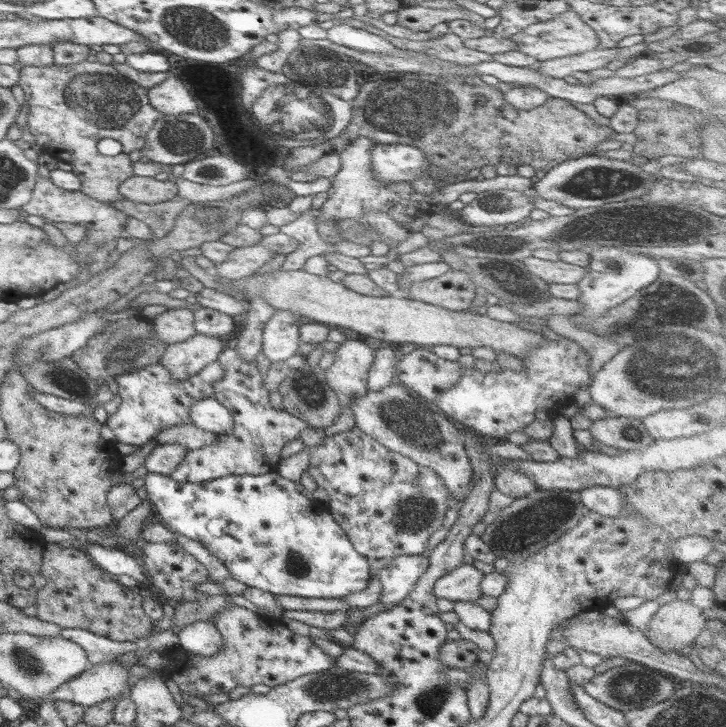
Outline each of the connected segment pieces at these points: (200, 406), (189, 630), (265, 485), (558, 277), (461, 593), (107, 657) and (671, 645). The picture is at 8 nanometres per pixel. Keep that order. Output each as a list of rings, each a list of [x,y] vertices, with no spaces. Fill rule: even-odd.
[[[213,397],[195,400],[188,413],[191,424],[216,435],[229,432],[233,424],[231,413]]]
[[[207,621],[187,623],[179,633],[179,648],[191,655],[212,656],[222,650],[222,639],[217,629]]]
[[[275,471],[260,475],[227,475],[202,483],[180,483],[170,476],[148,472],[142,487],[147,494],[146,500],[161,516],[161,523],[180,536],[199,542],[209,554],[225,564],[231,579],[247,588],[273,596],[343,599],[368,586],[368,559],[355,552],[344,531],[321,504],[313,506],[313,500],[307,500],[292,481]]]
[[[529,255],[521,260],[527,272],[539,277],[545,283],[575,284],[583,278],[586,268],[567,264],[561,260],[551,262]]]
[[[467,560],[435,582],[432,589],[433,595],[435,598],[445,598],[453,603],[455,601],[476,603],[481,596],[479,584],[483,576]]]
[[[64,628],[58,637],[77,644],[86,653],[88,664],[109,663],[116,661],[118,656],[127,652],[134,652],[134,642],[116,642],[103,636],[96,636],[83,628]]]
[[[669,601],[659,605],[647,622],[645,637],[662,652],[676,652],[691,646],[704,625],[710,625],[701,609],[690,601]]]

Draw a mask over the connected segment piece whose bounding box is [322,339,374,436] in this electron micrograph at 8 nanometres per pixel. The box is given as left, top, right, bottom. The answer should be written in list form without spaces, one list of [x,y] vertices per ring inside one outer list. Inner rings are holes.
[[[364,339],[343,341],[335,349],[333,363],[324,370],[324,379],[329,388],[335,392],[337,400],[339,400],[340,413],[331,423],[331,428],[325,427],[322,430],[322,433],[325,434],[324,436],[335,434],[335,432],[343,432],[343,430],[349,430],[354,427],[353,415],[351,415],[349,404],[351,404],[351,400],[357,400],[359,396],[365,396],[365,392],[367,392],[368,370],[369,366],[371,366],[371,360],[373,360],[373,352],[374,350],[369,348],[367,341]]]

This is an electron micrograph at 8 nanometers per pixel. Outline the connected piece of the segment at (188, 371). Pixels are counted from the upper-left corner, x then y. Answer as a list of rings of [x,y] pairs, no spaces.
[[[196,332],[183,342],[167,345],[158,363],[167,370],[171,379],[185,380],[206,364],[217,361],[224,348],[224,339]]]

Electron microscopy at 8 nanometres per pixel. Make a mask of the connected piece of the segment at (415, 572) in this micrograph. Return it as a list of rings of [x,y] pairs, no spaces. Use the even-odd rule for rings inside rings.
[[[420,555],[393,557],[376,576],[380,585],[379,604],[386,607],[399,605],[427,568],[427,558]]]

